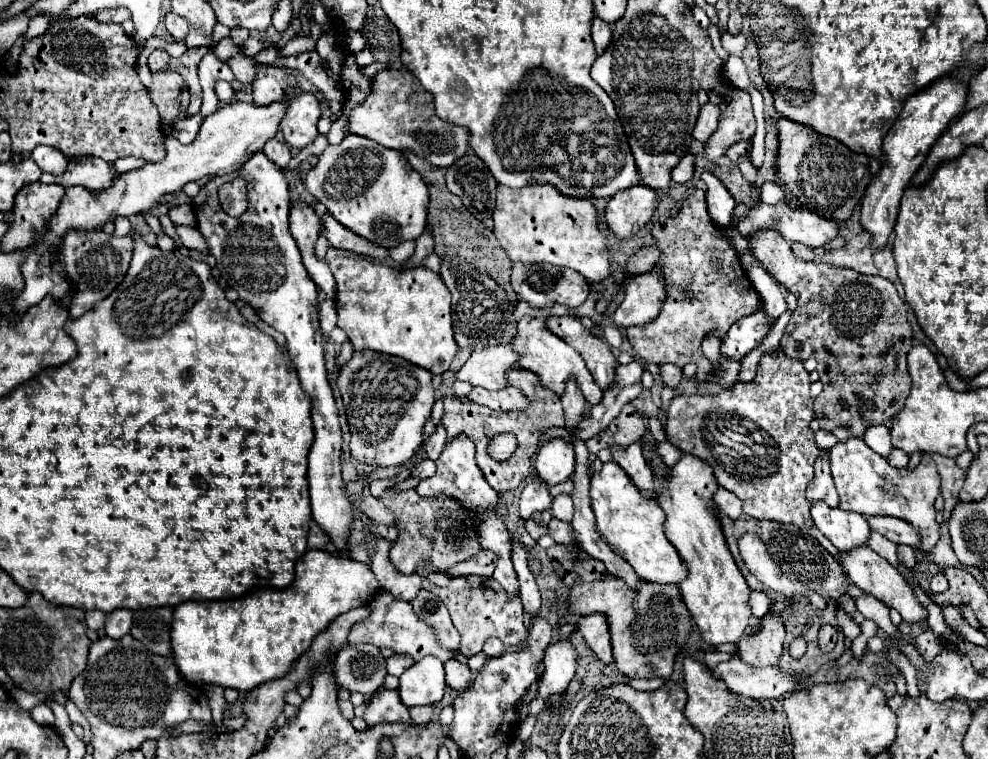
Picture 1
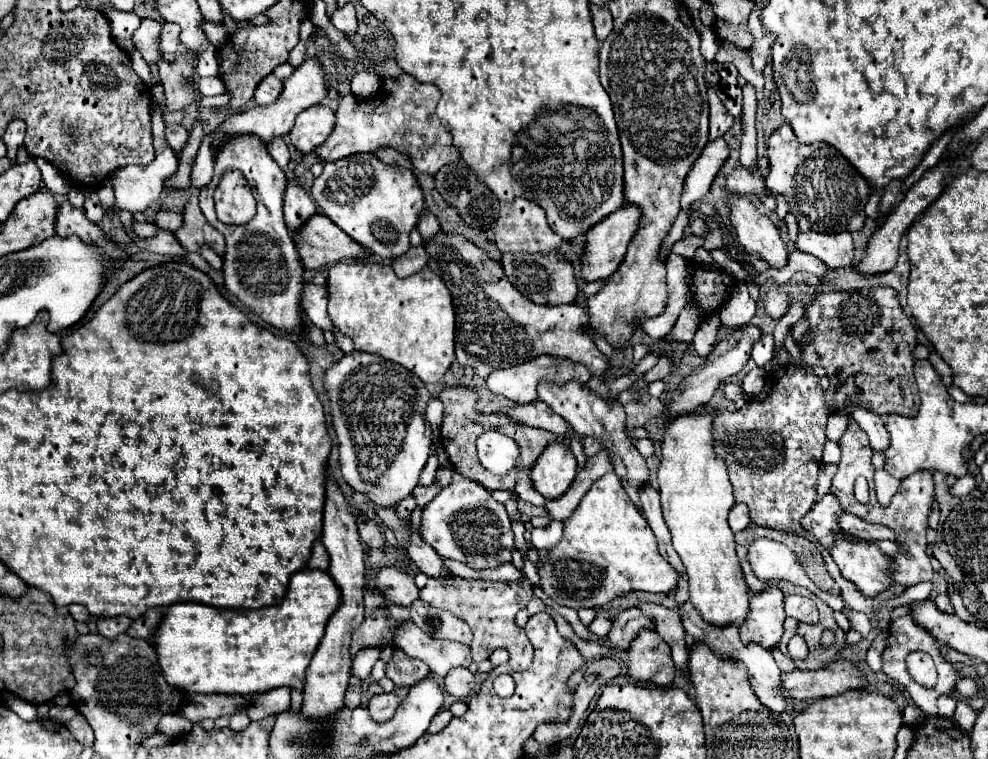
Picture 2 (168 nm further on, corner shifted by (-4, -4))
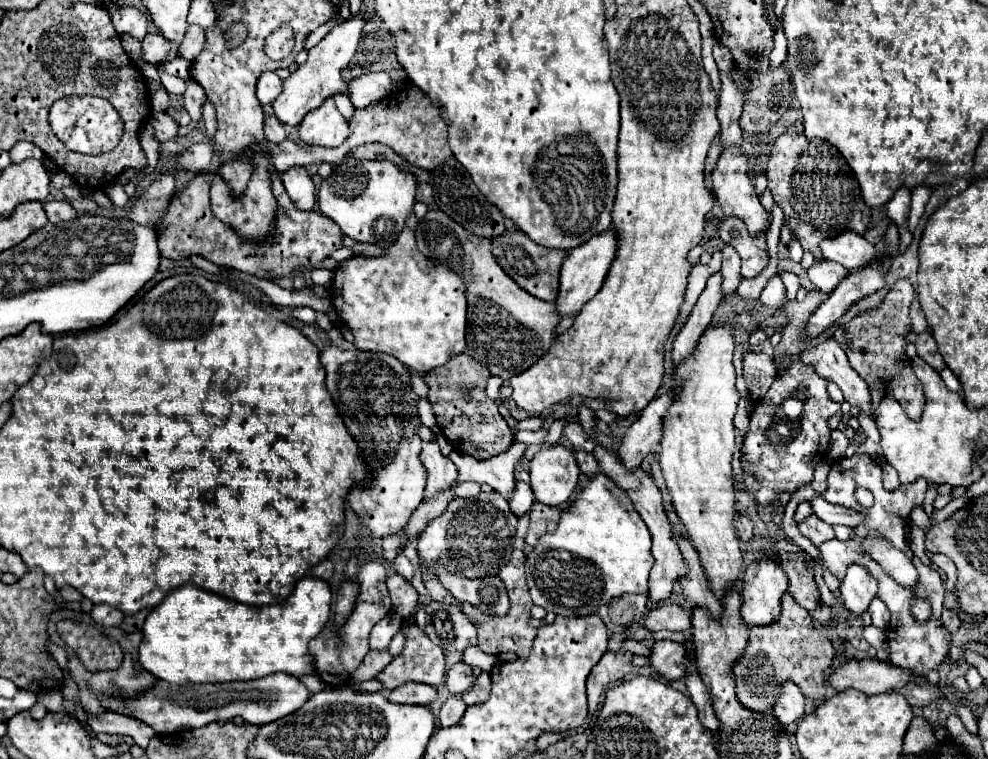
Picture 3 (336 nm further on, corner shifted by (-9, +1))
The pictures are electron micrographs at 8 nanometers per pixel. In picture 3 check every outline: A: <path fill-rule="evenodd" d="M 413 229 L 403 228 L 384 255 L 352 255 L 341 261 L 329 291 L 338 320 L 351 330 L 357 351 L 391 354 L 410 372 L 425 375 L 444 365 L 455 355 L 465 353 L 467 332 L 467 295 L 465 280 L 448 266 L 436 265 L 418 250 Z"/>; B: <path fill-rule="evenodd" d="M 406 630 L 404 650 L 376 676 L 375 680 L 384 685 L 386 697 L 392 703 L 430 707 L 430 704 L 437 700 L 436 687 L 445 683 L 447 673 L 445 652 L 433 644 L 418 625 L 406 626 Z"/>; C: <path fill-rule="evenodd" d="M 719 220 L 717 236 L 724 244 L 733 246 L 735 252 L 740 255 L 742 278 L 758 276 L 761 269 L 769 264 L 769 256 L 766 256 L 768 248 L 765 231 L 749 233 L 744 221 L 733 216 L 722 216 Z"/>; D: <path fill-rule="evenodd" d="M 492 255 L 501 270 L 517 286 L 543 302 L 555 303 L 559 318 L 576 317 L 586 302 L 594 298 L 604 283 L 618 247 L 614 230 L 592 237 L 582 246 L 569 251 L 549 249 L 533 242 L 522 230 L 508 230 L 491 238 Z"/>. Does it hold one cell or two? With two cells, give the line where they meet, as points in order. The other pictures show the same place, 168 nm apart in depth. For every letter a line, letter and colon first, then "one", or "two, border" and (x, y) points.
A: one
B: two, border (435, 687), (427, 683), (405, 681), (398, 687), (386, 692)
C: one
D: two, border (567, 251), (559, 269), (555, 302)

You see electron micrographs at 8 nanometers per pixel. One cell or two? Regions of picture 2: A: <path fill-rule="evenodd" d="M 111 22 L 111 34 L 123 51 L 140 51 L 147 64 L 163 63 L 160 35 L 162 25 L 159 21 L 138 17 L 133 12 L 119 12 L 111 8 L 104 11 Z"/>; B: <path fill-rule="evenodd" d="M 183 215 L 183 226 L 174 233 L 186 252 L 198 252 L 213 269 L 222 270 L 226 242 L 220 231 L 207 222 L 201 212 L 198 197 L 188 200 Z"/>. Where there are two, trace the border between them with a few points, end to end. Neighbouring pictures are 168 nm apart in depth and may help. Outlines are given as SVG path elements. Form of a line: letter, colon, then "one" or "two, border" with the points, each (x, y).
A: two, border (141, 19), (132, 34), (132, 42), (136, 47)
B: two, border (198, 252), (198, 248), (205, 243), (221, 256)

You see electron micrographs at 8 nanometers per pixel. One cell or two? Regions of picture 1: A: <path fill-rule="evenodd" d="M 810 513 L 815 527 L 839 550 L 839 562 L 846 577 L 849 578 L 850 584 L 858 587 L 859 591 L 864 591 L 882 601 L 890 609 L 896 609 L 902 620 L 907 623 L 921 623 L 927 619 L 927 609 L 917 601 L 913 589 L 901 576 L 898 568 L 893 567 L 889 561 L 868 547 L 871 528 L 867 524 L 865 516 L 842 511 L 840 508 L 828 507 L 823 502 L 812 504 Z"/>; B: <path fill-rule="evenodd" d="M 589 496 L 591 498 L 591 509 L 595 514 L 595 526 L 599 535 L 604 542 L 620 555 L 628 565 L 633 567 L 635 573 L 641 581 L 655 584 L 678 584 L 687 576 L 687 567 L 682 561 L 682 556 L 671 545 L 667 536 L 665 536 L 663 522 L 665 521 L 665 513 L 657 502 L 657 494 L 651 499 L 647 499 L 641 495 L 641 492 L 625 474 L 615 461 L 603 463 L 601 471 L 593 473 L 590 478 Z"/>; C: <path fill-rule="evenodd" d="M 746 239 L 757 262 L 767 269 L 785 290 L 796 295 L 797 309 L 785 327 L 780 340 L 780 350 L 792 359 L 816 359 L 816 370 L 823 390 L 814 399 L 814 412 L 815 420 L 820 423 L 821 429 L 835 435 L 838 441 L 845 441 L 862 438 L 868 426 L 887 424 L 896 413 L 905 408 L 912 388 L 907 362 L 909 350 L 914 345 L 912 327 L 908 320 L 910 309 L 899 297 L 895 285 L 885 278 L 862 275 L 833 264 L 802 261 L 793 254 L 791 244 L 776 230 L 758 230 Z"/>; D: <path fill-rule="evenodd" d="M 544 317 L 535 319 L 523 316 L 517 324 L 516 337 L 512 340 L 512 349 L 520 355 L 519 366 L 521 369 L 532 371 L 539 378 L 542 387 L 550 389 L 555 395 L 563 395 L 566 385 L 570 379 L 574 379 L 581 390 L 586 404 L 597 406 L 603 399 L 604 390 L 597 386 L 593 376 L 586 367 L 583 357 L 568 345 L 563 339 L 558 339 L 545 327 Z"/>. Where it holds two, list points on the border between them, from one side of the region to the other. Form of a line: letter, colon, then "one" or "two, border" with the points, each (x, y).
A: two, border (867, 546), (857, 546), (846, 552), (840, 552)
B: one
C: one
D: one

